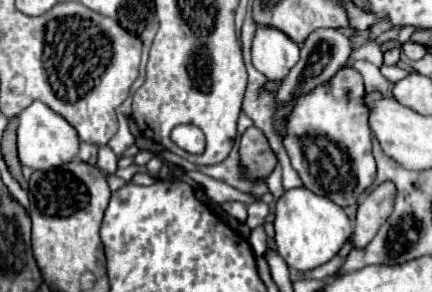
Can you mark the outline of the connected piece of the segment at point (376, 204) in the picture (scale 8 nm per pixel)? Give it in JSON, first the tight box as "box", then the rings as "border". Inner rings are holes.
{"box":[352,181,394,247],"border":[[[384,181],[380,183],[366,199],[360,201],[358,205],[358,217],[356,217],[356,227],[352,235],[354,247],[366,247],[370,239],[378,233],[378,227],[386,223],[390,217],[390,211],[394,207],[394,183]]]}

